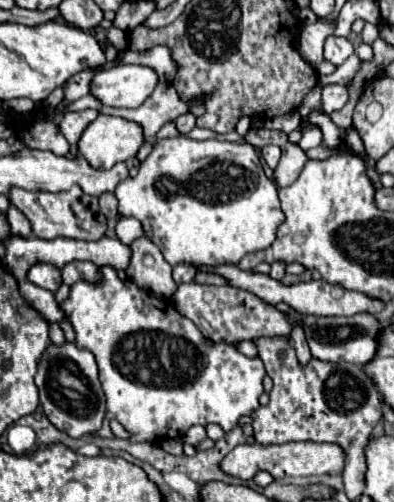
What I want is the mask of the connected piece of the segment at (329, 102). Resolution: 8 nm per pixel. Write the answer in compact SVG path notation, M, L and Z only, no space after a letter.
M331 84L331 86L323 88L323 106L325 106L325 110L331 110L331 112L341 110L347 104L347 100L349 100L349 92L347 92L345 86Z

